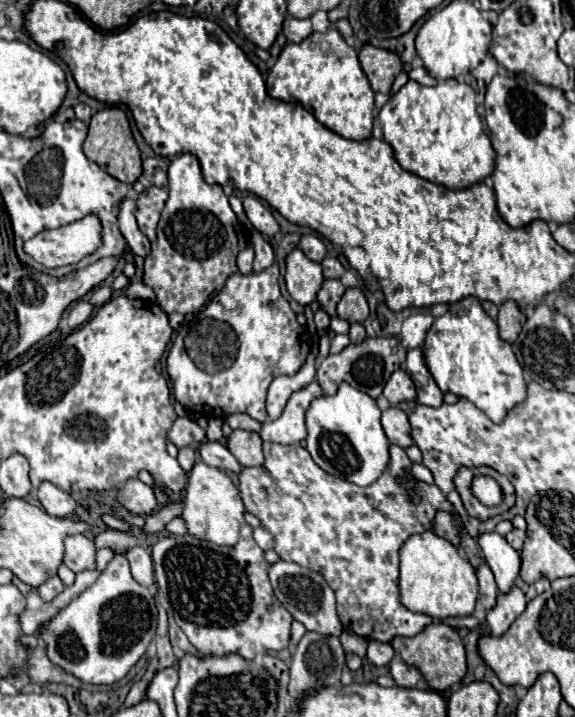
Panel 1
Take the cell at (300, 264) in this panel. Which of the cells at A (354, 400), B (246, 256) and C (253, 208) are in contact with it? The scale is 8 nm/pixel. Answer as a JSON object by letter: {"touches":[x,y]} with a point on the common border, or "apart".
{"A":"apart","B":"apart","C":"apart"}

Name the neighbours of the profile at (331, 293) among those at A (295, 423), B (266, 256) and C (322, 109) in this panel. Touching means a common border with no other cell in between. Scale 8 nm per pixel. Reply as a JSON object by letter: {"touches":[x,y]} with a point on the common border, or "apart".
{"A":"apart","B":"apart","C":"apart"}

